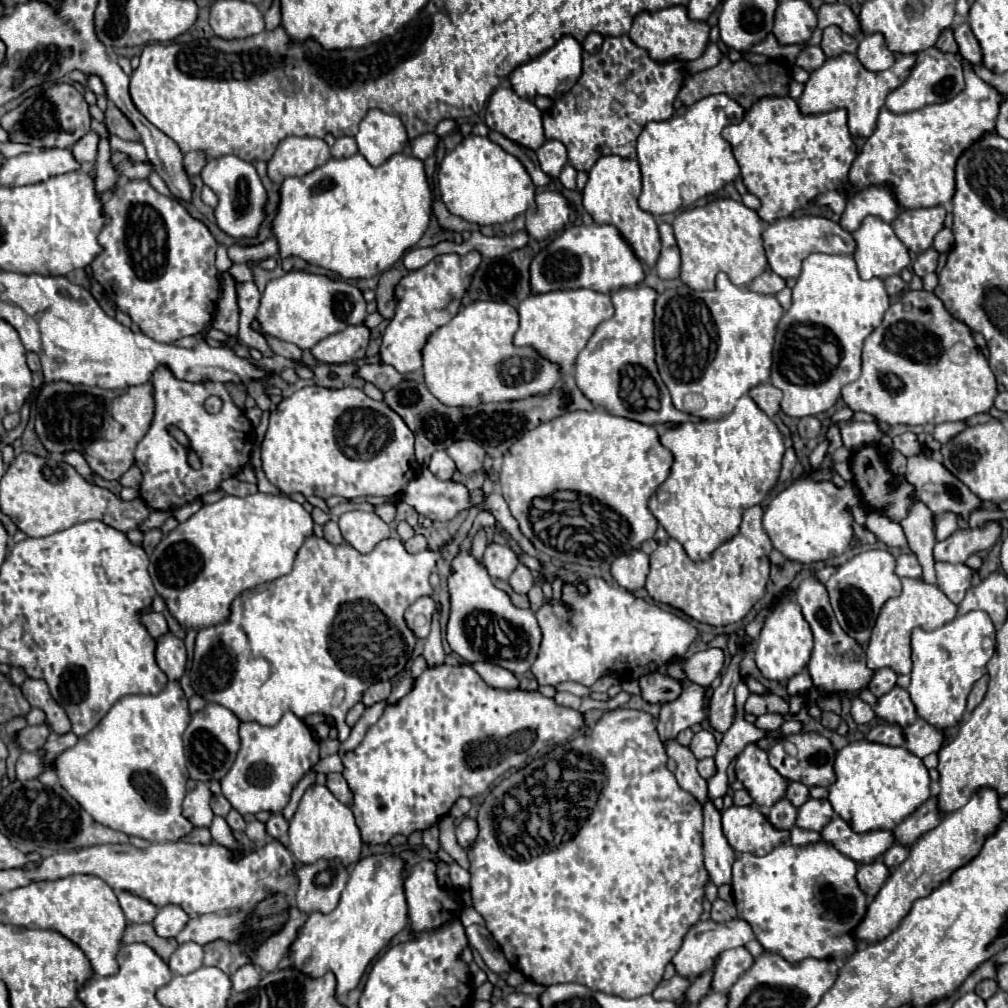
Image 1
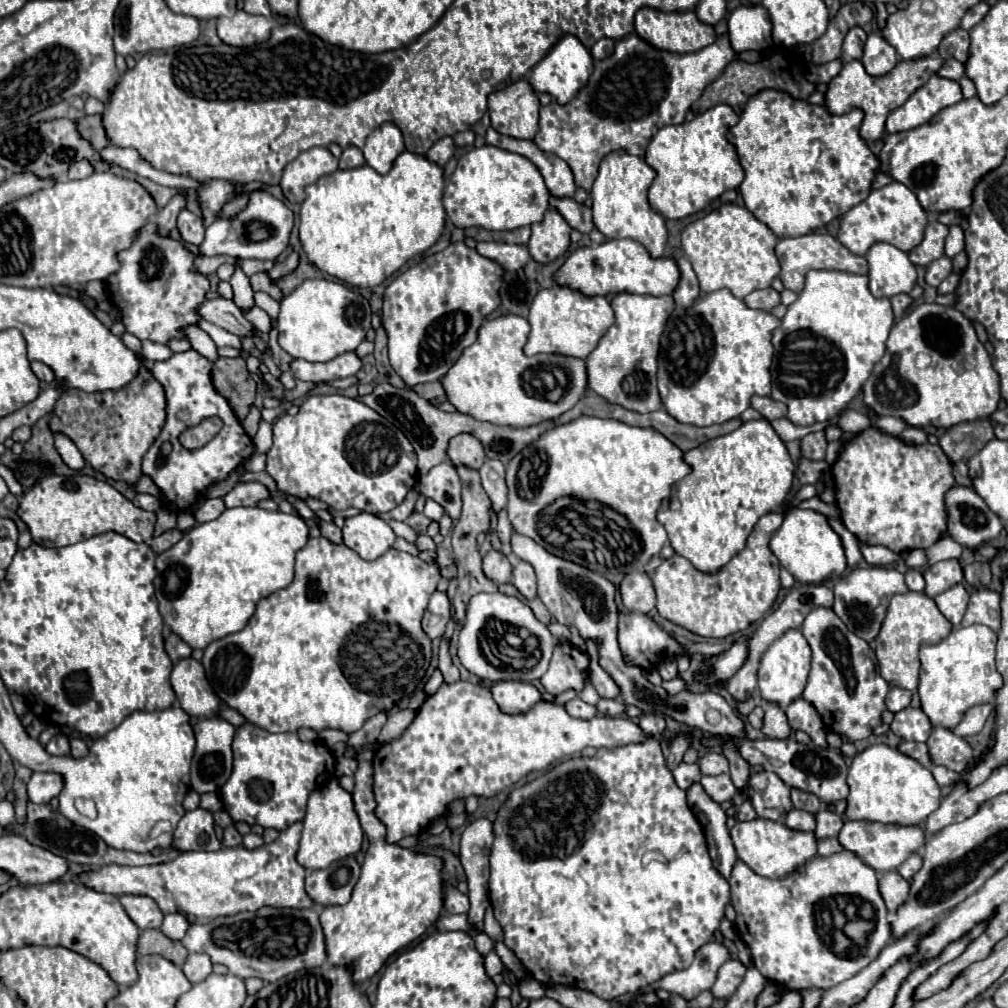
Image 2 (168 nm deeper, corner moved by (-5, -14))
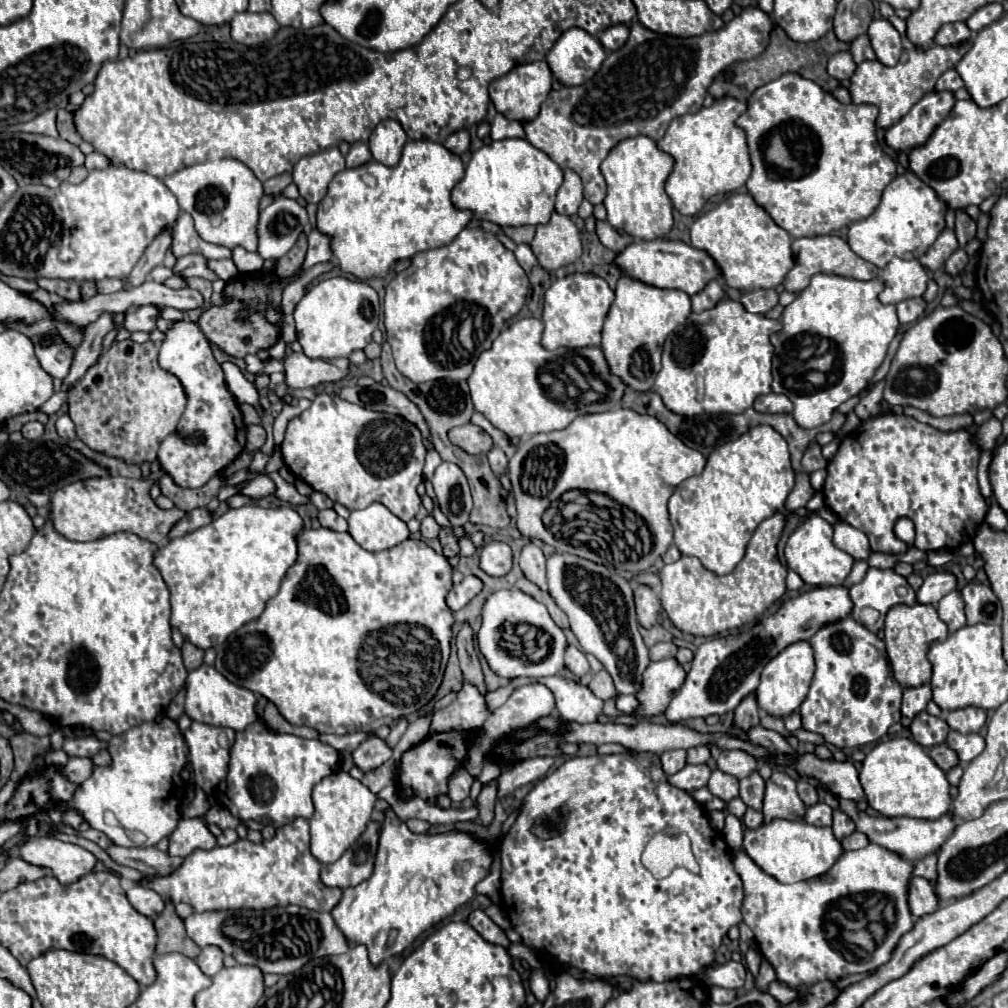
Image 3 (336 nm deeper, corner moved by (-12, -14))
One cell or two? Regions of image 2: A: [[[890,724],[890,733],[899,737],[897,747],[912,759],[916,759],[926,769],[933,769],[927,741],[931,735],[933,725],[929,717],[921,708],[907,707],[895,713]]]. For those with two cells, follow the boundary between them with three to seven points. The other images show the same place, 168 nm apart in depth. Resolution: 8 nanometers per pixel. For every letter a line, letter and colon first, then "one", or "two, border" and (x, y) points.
A: two, border (899, 741), (904, 739), (926, 742)

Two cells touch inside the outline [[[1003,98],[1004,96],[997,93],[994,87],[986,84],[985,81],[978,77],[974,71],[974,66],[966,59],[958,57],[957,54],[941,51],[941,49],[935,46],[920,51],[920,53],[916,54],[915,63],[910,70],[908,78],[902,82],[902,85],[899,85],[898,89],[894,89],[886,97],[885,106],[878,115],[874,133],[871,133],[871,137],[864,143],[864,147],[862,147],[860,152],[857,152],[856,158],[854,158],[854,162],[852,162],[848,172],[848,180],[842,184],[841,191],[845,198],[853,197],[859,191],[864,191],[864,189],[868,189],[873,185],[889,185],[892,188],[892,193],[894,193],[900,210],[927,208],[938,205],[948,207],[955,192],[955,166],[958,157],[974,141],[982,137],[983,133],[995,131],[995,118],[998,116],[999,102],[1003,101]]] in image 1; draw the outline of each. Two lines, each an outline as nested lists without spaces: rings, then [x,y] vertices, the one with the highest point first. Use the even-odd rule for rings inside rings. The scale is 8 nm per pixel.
[[[929,47],[916,54],[915,63],[908,78],[898,89],[890,92],[885,99],[885,109],[901,114],[917,111],[928,105],[940,104],[954,99],[965,86],[965,74],[957,54],[941,51],[937,47]]]
[[[961,57],[959,61],[965,74],[965,86],[954,99],[901,114],[882,108],[874,133],[857,152],[848,180],[842,184],[846,199],[873,185],[889,185],[900,210],[950,205],[958,157],[983,133],[995,131],[999,102],[1004,98],[978,77],[971,63]]]

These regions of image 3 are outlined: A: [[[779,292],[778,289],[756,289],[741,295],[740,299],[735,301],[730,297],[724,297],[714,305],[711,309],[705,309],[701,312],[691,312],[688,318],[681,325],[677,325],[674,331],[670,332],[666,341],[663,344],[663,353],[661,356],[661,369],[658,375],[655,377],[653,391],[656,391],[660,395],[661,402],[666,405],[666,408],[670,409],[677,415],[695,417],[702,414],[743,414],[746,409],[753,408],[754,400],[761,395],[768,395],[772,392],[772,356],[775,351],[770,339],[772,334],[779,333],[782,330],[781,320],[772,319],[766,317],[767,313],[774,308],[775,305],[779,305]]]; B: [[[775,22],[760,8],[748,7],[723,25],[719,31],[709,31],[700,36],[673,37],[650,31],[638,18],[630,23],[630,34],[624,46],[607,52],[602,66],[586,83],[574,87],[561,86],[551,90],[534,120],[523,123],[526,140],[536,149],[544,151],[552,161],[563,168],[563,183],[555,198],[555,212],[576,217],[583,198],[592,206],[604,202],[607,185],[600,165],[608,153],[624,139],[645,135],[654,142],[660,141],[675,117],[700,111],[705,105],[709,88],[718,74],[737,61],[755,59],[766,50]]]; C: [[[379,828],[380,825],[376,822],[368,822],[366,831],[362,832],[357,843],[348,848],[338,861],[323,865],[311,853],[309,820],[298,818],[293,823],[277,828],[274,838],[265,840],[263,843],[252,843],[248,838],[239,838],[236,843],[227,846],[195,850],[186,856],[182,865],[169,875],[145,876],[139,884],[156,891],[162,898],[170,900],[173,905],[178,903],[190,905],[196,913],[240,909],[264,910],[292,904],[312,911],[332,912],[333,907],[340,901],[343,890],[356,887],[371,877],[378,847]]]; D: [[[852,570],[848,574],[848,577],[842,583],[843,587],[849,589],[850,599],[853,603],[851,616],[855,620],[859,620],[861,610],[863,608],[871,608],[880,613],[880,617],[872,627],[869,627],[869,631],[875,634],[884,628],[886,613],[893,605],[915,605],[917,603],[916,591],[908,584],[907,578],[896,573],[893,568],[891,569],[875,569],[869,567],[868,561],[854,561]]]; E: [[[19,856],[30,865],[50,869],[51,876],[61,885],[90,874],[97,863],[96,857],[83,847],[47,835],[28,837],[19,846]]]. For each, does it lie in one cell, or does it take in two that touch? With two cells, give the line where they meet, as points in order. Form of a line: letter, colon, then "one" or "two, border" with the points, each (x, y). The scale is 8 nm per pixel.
A: two, border (739, 300), (747, 310), (765, 315)
B: two, border (563, 168), (569, 167), (577, 174), (582, 183), (583, 197)
C: two, border (323, 865), (319, 871), (320, 881), (325, 886), (336, 887), (342, 890)
D: two, border (870, 567), (863, 577), (849, 589)
E: one

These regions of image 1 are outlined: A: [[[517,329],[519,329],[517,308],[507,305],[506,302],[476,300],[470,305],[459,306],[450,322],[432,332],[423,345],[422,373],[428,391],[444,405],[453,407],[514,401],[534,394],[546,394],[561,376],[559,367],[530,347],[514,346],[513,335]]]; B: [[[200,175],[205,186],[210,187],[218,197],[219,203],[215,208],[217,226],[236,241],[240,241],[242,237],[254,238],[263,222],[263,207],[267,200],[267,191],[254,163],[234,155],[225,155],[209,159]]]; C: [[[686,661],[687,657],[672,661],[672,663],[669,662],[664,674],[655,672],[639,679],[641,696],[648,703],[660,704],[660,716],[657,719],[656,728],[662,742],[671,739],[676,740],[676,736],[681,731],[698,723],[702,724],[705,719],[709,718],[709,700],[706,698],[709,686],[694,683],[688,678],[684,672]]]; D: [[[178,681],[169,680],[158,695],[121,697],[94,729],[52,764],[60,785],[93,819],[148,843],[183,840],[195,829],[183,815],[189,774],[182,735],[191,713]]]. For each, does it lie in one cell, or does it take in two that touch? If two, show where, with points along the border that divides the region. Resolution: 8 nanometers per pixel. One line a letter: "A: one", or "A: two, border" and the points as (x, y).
A: one
B: one
C: two, border (663, 674), (675, 680), (680, 686), (680, 691), (672, 700), (663, 701), (660, 704)
D: one

